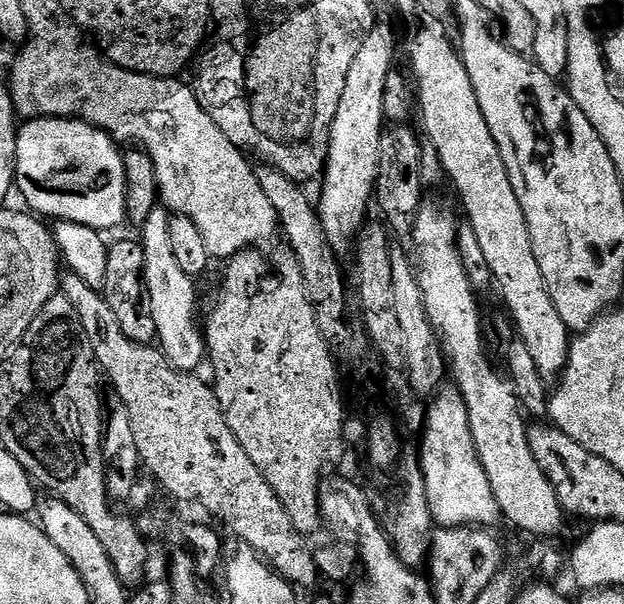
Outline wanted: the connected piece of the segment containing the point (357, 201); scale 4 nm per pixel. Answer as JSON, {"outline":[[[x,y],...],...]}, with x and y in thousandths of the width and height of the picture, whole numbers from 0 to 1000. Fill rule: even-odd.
{"outline":[[[614,33],[603,35],[591,60],[585,60],[585,73],[579,73],[553,131],[553,152],[546,152],[546,172],[540,172],[540,192],[530,207],[524,273],[514,290],[518,316],[508,326],[511,363],[521,377],[521,391],[545,424],[564,412],[575,382],[590,366],[588,339],[598,334],[607,233],[617,214],[617,132],[623,132],[623,119],[633,108],[633,50]]]}

